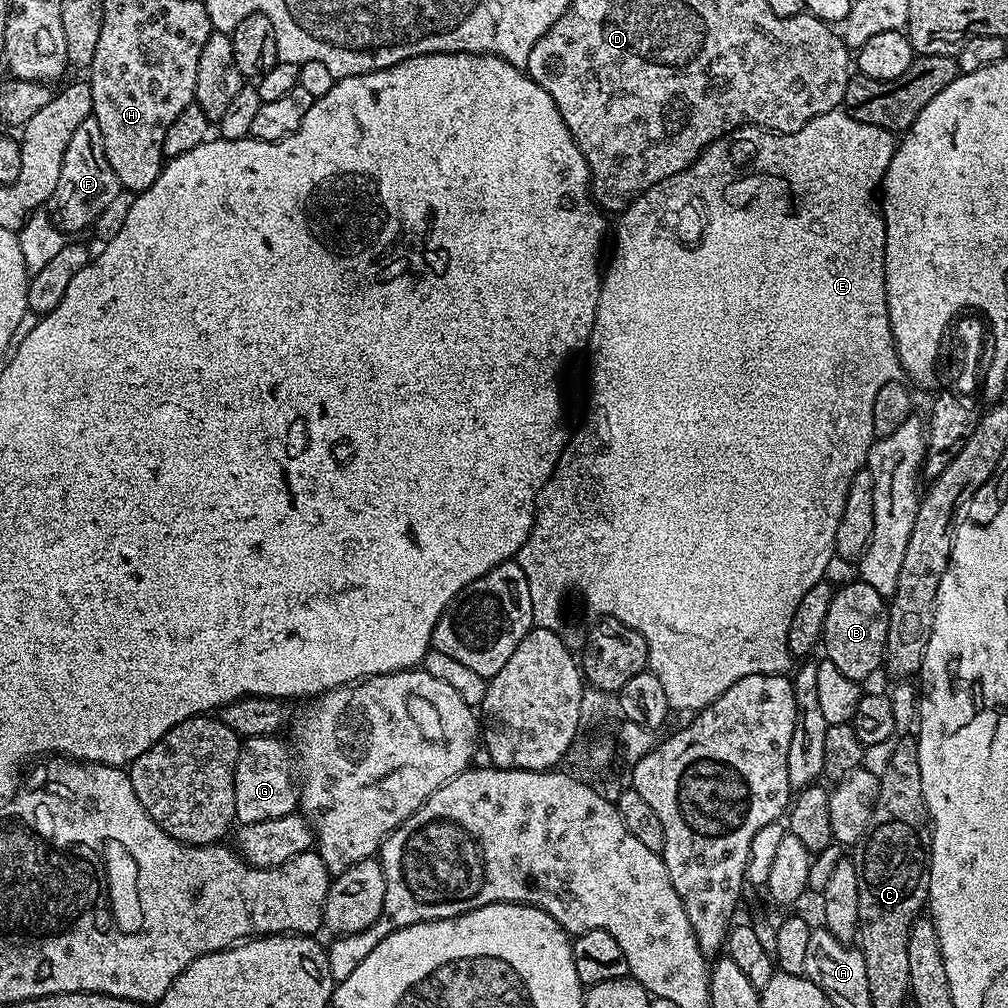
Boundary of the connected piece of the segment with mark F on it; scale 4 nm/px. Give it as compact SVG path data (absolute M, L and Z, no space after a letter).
M90 115L86 122L82 122L82 126L78 126L78 130L74 130L74 138L70 138L70 146L66 146L62 174L58 174L58 186L54 186L54 194L50 194L46 211L61 232L80 232L90 227L121 192L118 178L114 170L110 170L110 162L102 146L102 130L98 130L96 117Z

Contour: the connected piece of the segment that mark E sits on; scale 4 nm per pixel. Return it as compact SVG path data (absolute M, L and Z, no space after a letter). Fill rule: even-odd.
M843 110L827 112L814 117L802 130L777 134L767 130L757 130L752 126L737 128L729 132L727 143L736 144L732 149L723 148L723 143L717 142L710 150L705 150L697 160L686 170L650 186L641 192L635 200L629 203L623 212L619 213L616 224L616 245L612 248L612 261L607 261L600 282L600 297L596 307L596 317L592 333L588 335L586 353L588 352L588 409L584 412L584 421L575 425L570 439L560 460L556 464L552 477L544 483L540 497L536 500L536 523L532 533L520 547L518 563L526 574L527 586L530 588L530 600L533 625L552 631L559 631L562 626L560 602L564 592L572 587L580 590L587 608L599 617L614 617L626 626L638 630L646 640L648 647L647 671L655 674L658 682L662 682L662 690L666 690L666 702L669 709L687 714L695 714L708 704L730 690L734 682L742 678L750 678L750 674L784 674L793 667L794 660L788 651L788 631L794 610L798 610L798 602L802 602L802 594L810 590L810 586L821 583L825 579L824 571L828 563L836 556L836 535L842 522L842 510L846 510L846 494L850 482L856 472L867 465L868 452L877 439L874 434L874 398L878 390L886 386L886 382L900 380L902 369L900 359L894 346L894 338L890 330L890 314L886 302L886 278L884 277L884 251L886 250L886 230L884 229L884 214L878 203L878 189L881 187L886 170L890 166L890 158L894 154L898 140L893 133L884 128L870 126L855 120Z

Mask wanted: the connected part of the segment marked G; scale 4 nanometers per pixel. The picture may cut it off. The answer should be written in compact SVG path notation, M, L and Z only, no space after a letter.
M279 735L250 736L241 743L234 770L234 810L237 825L266 822L297 811L298 780L294 775L294 756L289 745L284 745L280 739Z

